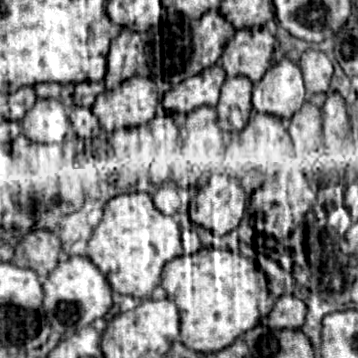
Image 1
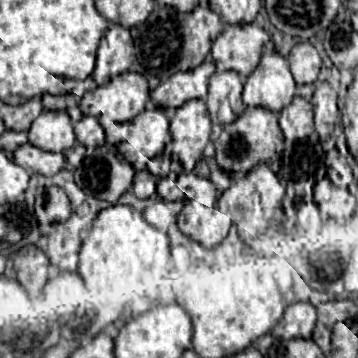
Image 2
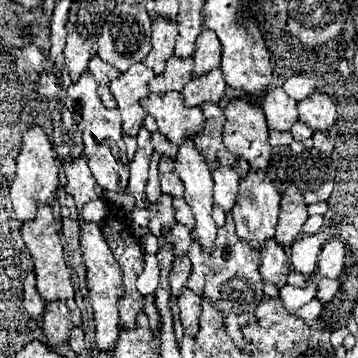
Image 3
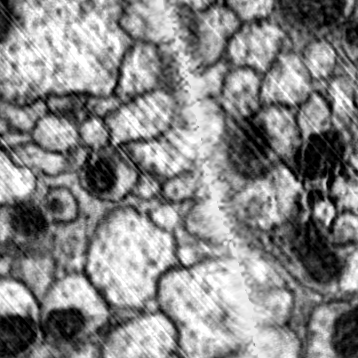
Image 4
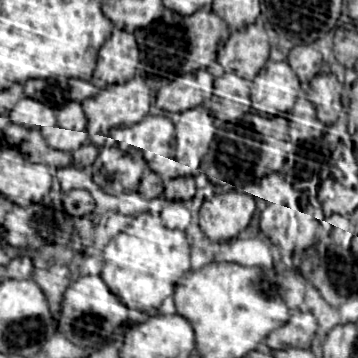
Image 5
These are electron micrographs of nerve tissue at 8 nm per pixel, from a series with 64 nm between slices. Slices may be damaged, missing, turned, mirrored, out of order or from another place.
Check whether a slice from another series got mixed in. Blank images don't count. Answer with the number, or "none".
3

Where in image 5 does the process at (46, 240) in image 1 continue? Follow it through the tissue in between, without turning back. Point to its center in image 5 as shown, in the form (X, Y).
(55, 282)

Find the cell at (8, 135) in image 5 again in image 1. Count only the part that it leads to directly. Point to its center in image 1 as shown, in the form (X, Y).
(7, 132)

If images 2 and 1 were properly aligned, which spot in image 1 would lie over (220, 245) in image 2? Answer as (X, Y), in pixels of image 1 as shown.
(232, 232)

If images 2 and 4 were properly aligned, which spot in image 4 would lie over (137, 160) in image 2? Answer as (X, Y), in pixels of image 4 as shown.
(143, 160)

